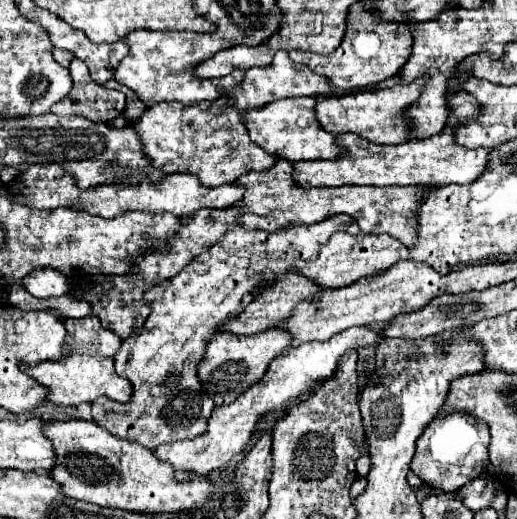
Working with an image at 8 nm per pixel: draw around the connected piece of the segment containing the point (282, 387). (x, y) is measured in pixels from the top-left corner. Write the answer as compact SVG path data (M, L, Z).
M357 326L357 328L347 328L325 342L309 342L309 344L289 350L283 356L277 356L269 364L265 376L259 382L255 382L253 386L249 386L235 402L225 406L215 406L211 418L207 420L205 434L201 434L193 440L163 444L153 454L157 454L159 460L169 462L175 470L175 474L173 474L175 480L181 480L181 482L189 480L191 476L205 476L213 470L223 468L229 460L233 460L237 454L243 452L243 448L251 440L255 424L263 412L277 410L277 408L297 400L301 394L305 394L307 390L315 388L317 384L321 384L323 380L333 376L333 370L337 368L337 360L347 350L359 350L359 348L379 344L381 338L383 338L381 332Z

